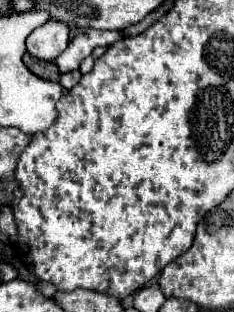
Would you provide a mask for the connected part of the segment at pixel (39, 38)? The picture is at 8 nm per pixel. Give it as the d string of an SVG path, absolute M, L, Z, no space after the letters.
M50 18L46 24L38 26L28 38L26 38L26 50L46 62L54 62L68 46L68 26L60 20Z

